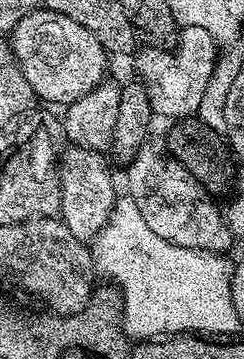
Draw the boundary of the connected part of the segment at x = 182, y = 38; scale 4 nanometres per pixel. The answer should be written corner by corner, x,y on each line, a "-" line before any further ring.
190,26
179,33
171,50
144,46
135,56
135,75
146,86
150,106
157,117
173,116
176,122
180,122
199,113
202,94
206,94
206,82
215,72
218,59
218,45
210,33
202,30
202,26

